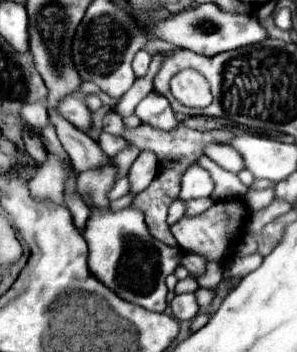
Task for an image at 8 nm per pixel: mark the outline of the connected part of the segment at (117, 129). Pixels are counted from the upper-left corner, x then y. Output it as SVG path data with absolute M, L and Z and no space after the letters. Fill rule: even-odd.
M110 111L106 113L104 117L104 131L106 133L112 133L112 135L120 135L124 139L128 139L132 145L136 145L139 150L150 150L158 157L158 175L154 177L154 181L148 185L148 189L144 189L142 193L138 193L132 201L132 207L134 209L140 209L144 213L144 219L146 219L146 225L152 233L154 239L170 245L170 247L176 247L176 239L174 235L170 233L170 227L166 223L166 213L168 213L168 207L172 201L178 199L178 193L180 193L180 179L184 175L184 171L194 165L198 161L198 157L204 155L204 147L208 143L230 143L230 139L234 137L234 133L230 129L218 129L218 131L210 131L210 133L202 133L202 131L194 131L194 129L188 129L184 123L180 123L174 131L160 131L160 129L154 129L150 125L140 125L140 127L134 127L134 129L126 129L120 115L116 111Z

